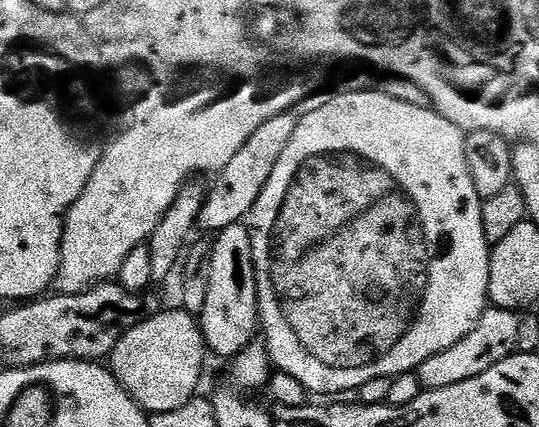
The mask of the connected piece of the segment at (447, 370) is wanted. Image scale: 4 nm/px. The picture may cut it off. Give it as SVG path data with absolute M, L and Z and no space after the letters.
M485 311L475 329L466 333L462 341L450 345L450 349L442 353L434 353L434 357L422 361L422 365L416 368L414 374L420 378L421 388L425 391L437 391L447 389L450 385L459 385L462 381L470 381L470 377L486 373L486 369L513 355L520 343L520 319L521 316L514 311Z

